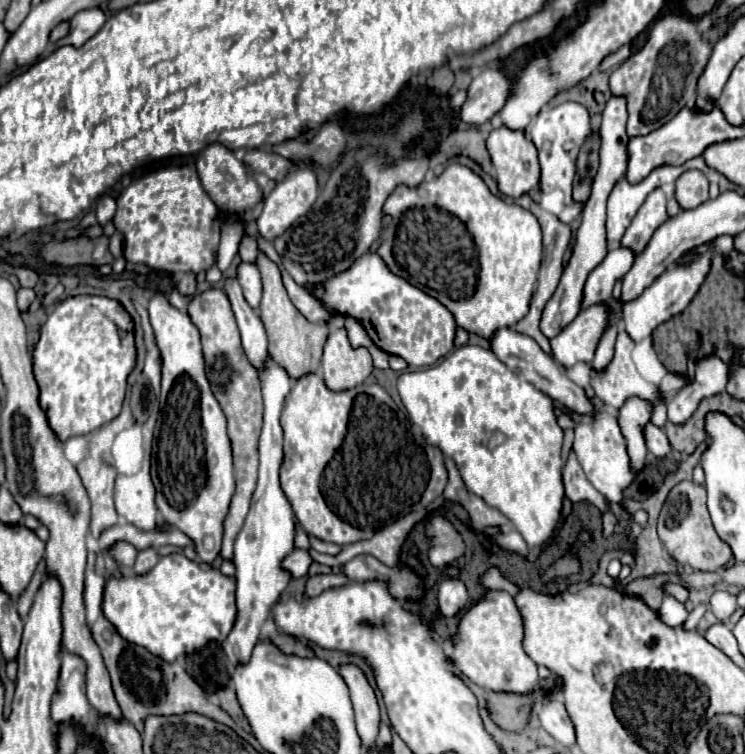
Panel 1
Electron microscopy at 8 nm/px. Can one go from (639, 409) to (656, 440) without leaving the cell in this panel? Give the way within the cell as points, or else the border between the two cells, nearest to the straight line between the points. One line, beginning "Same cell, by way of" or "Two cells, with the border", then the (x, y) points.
Two cells, with the border (649, 456), (646, 447), (646, 439), (643, 436), (643, 428), (646, 427), (647, 422), (651, 421)

